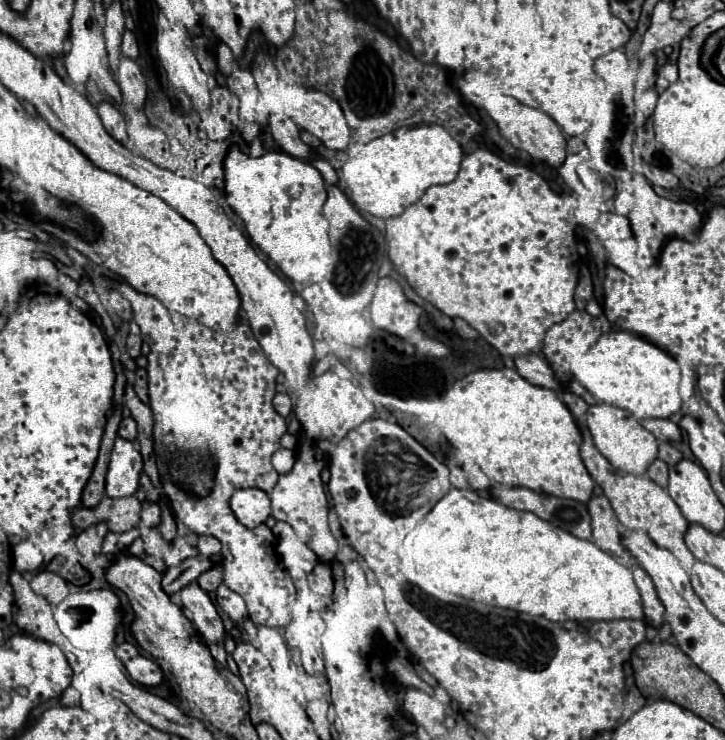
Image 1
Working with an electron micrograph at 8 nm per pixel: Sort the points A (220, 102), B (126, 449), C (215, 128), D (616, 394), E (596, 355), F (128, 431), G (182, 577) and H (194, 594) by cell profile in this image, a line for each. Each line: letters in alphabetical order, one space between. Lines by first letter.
A C
B
D E
F
G
H

